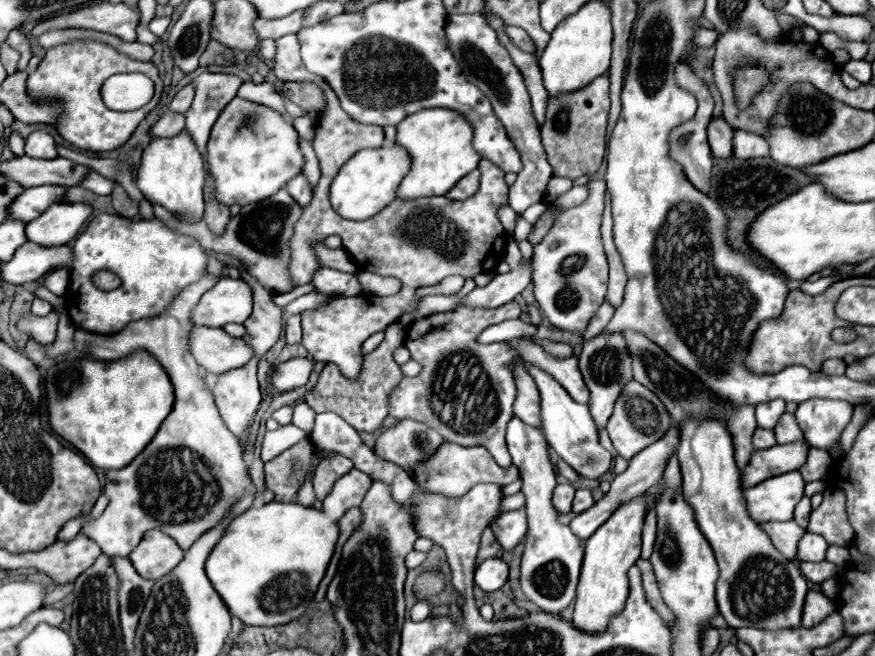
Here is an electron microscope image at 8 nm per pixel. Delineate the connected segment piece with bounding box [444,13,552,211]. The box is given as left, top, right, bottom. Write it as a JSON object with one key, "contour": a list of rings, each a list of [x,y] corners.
{"contour":[[[466,13],[466,15],[448,15],[446,19],[446,41],[450,51],[464,71],[466,79],[474,83],[492,103],[496,117],[506,127],[506,133],[514,147],[518,149],[524,169],[518,173],[518,179],[509,187],[509,205],[514,211],[526,211],[530,205],[542,201],[548,179],[552,177],[552,169],[544,157],[544,149],[540,145],[540,127],[534,119],[530,95],[526,91],[520,69],[514,65],[510,53],[500,43],[496,31],[488,25],[482,13]]]}

